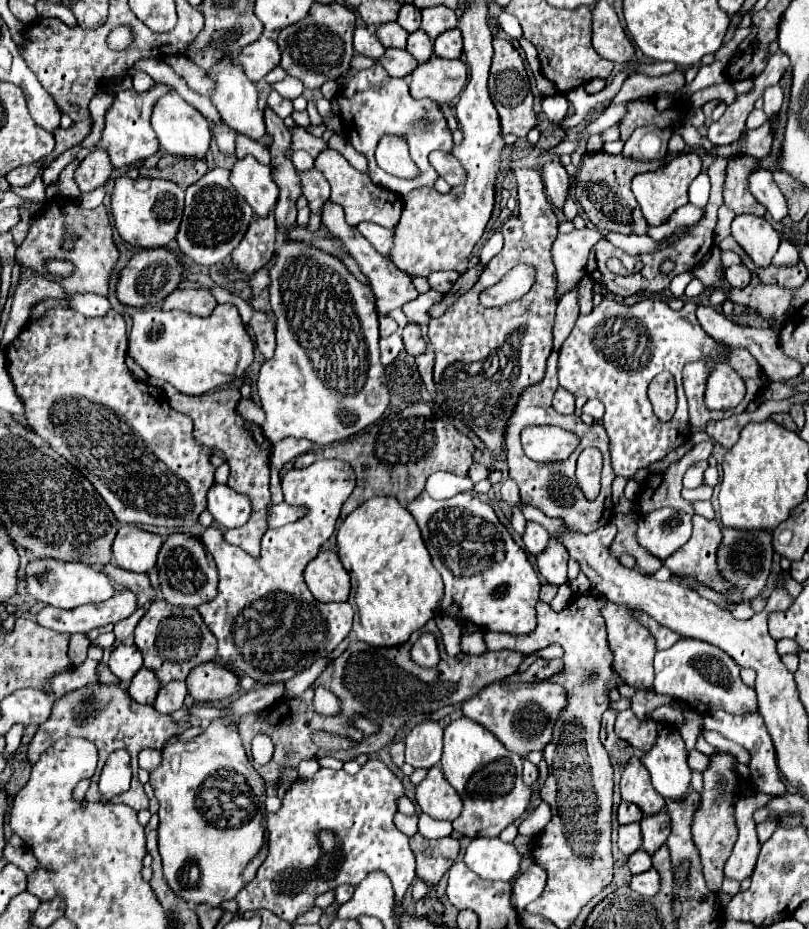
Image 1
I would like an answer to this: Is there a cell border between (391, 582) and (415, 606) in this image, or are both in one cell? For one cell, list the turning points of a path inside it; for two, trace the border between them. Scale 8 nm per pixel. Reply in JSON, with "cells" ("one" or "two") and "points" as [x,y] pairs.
{"cells":"one","points":[[408,593]]}

